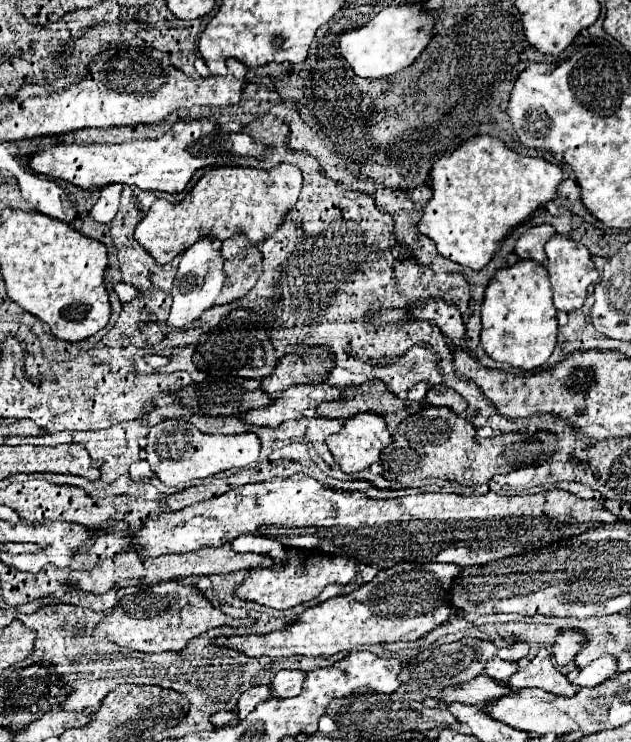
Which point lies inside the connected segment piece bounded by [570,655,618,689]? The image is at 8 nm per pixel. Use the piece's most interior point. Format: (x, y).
(597, 671)

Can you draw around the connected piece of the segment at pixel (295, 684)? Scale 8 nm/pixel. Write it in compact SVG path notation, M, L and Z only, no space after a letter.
M280 671L270 683L272 697L288 699L288 697L298 695L302 689L304 677L306 677L306 673L300 673L300 671Z

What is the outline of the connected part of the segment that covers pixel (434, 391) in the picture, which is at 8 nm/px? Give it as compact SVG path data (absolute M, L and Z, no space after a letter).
M434 385L432 389L428 389L426 403L436 405L436 407L448 407L448 409L452 409L458 415L464 413L464 409L466 409L464 397L458 395L458 393L454 393L452 389L446 389L444 385Z

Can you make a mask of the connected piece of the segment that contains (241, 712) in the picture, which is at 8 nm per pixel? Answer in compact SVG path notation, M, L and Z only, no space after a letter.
M260 685L260 687L252 687L248 689L246 693L242 693L240 701L238 701L238 707L236 707L236 713L238 713L238 719L246 719L246 715L250 711L256 709L258 703L266 701L270 697L270 687L268 685Z

